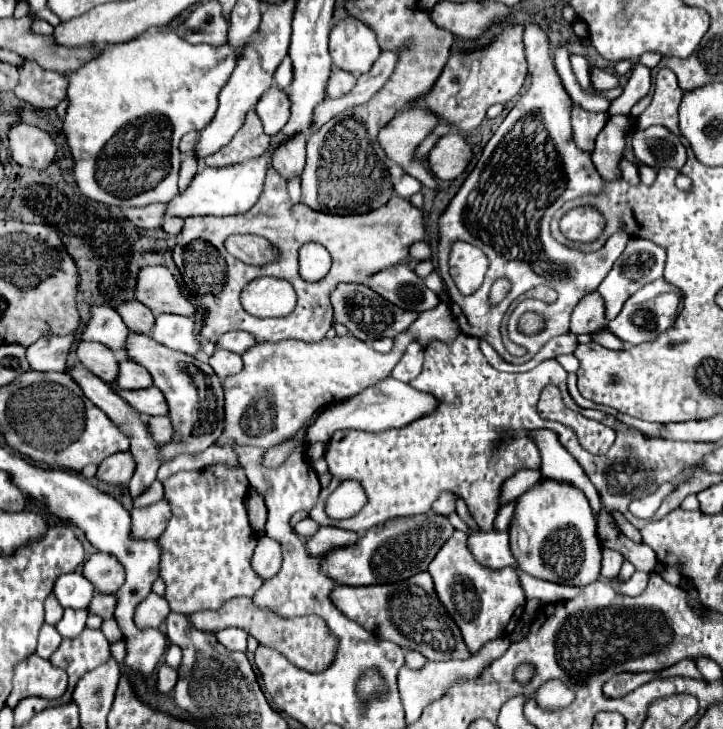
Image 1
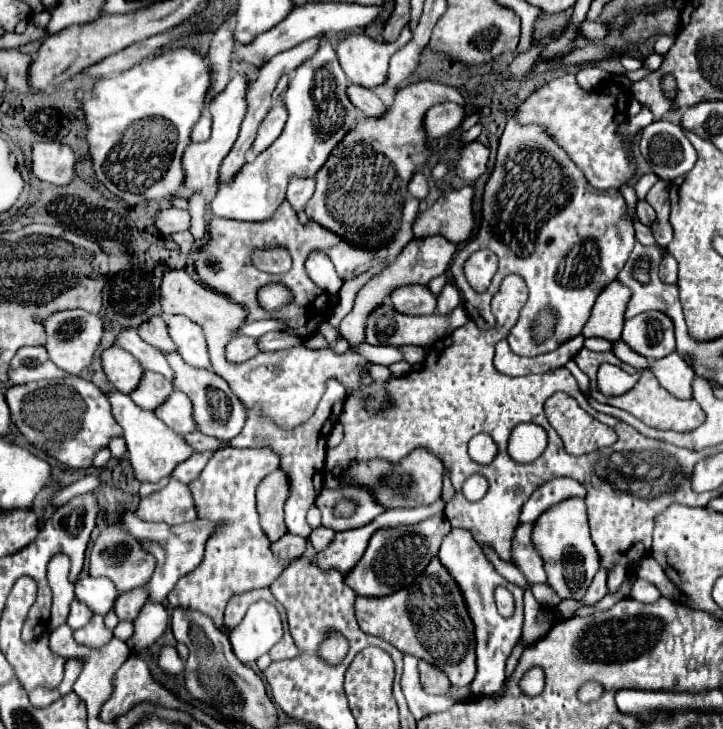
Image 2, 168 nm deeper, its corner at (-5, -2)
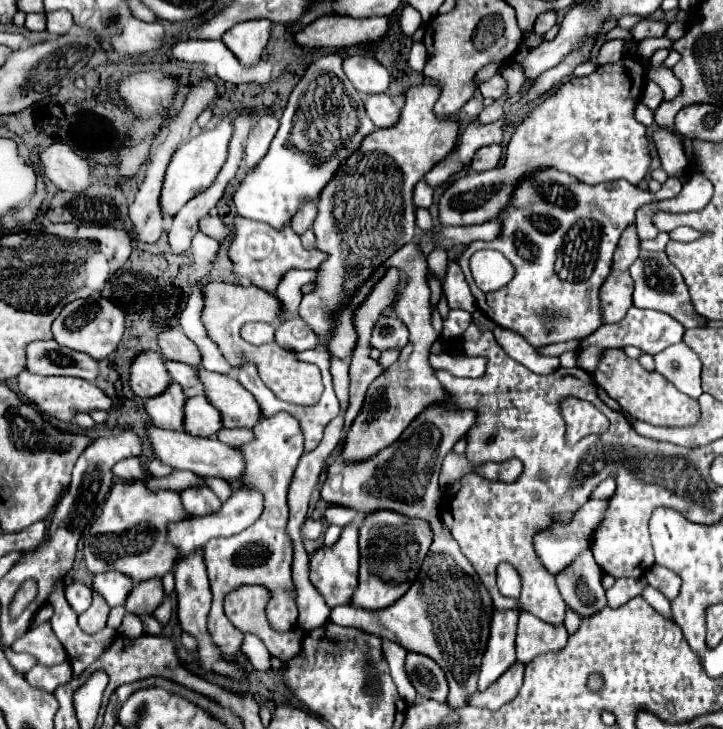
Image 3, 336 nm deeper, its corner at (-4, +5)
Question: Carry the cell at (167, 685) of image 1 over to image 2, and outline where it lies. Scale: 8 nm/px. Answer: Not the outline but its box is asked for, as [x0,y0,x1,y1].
[158,645,184,675]

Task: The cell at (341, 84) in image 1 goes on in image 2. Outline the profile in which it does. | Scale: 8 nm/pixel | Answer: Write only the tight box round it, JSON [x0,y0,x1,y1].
[348,85,386,117]

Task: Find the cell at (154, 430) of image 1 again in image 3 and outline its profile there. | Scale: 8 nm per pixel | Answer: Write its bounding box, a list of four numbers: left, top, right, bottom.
[215,428,253,448]

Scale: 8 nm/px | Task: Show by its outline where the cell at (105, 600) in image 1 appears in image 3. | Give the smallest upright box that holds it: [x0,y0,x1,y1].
[125,578,163,616]

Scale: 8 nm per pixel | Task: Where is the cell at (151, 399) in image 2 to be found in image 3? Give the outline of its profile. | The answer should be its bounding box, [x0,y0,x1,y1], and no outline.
[143,380,187,430]

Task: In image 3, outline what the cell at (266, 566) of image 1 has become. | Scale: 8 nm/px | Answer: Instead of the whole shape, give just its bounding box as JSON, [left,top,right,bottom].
[301,518,323,540]

